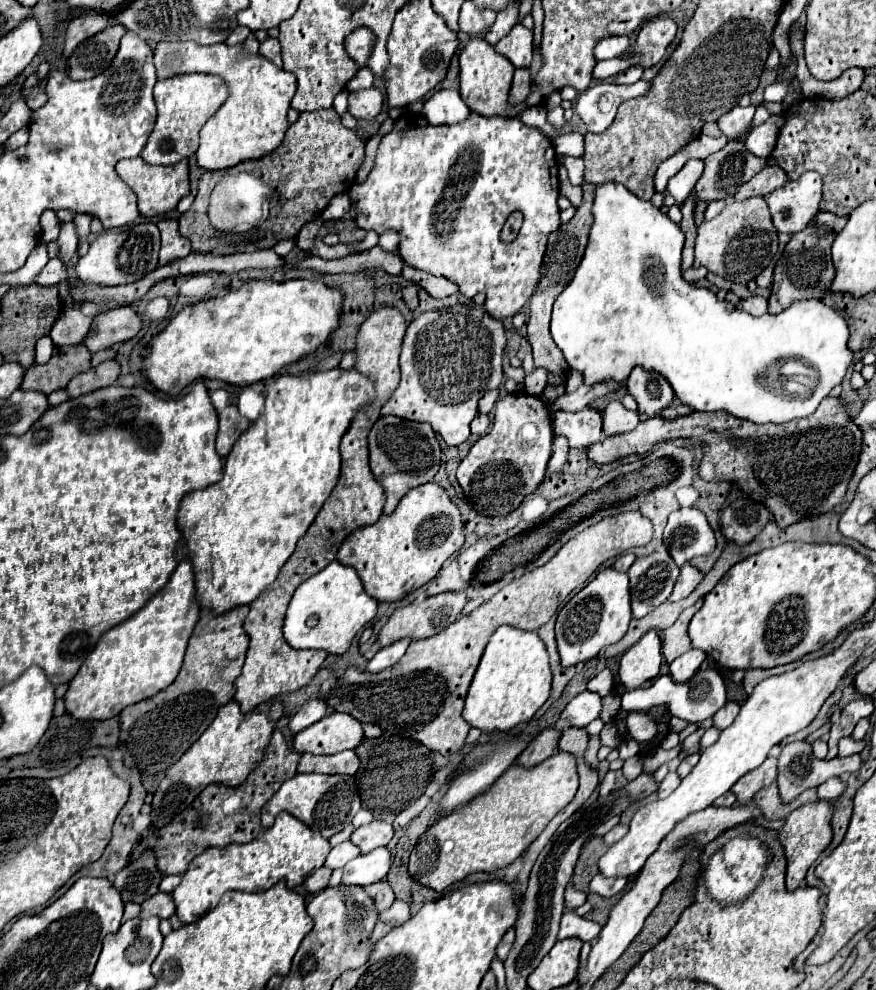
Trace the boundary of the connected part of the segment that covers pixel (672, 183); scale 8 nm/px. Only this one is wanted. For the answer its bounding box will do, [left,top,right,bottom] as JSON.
[666,159,704,205]

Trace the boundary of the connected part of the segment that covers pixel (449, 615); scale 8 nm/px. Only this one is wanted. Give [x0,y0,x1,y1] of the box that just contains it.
[378,593,468,647]

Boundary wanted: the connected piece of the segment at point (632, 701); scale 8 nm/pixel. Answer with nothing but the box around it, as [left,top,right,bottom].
[622,669,726,723]

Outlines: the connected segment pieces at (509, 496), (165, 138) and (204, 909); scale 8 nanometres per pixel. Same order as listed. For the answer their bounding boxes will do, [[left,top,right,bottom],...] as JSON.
[[458,393,552,515],[140,73,228,165],[170,813,330,923]]

